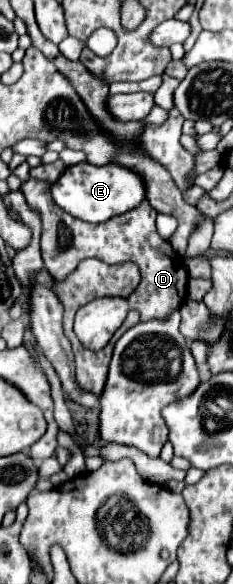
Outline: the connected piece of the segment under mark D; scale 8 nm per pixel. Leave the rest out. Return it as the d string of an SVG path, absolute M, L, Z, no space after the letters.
M25 181L21 185L21 193L27 199L27 205L41 215L41 253L47 271L53 275L55 281L61 281L71 273L81 259L95 257L105 263L125 263L135 261L141 269L141 283L135 293L129 297L131 309L141 313L141 321L149 319L165 319L175 305L179 307L185 301L185 287L187 287L187 271L183 265L183 257L173 251L169 241L161 239L155 229L157 211L143 201L139 207L131 209L131 213L123 213L119 217L111 217L111 221L103 221L103 225L91 225L63 213L55 205L49 195L49 185L41 181Z

